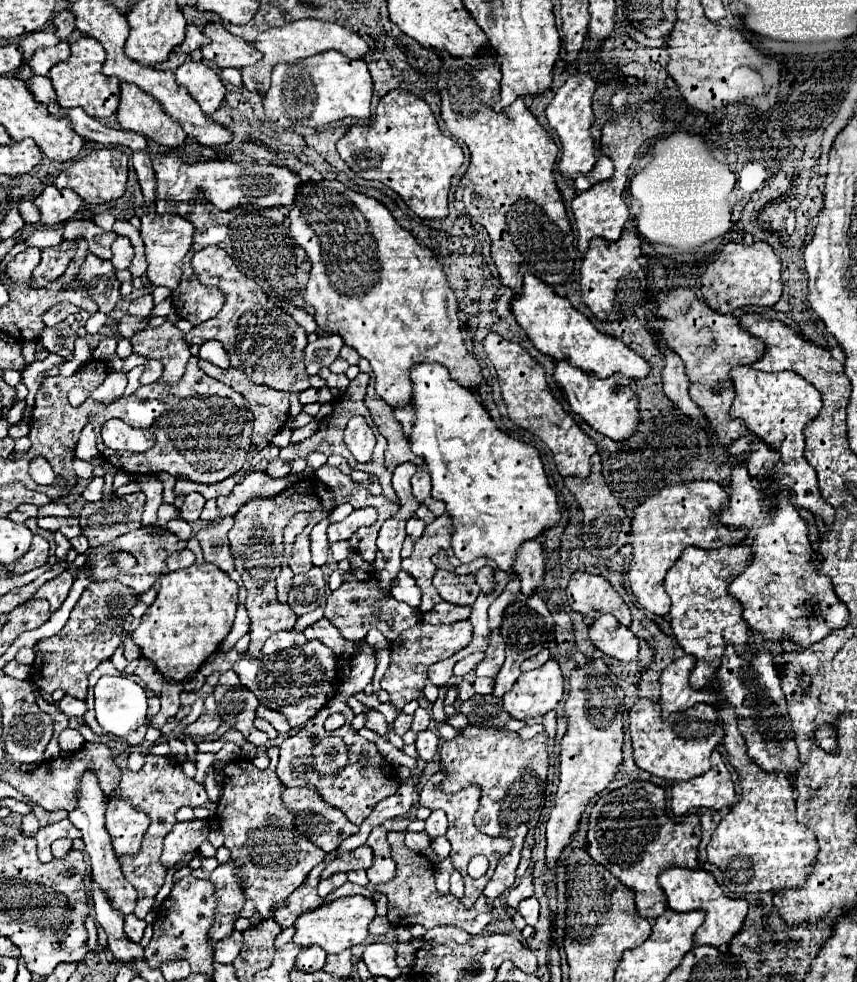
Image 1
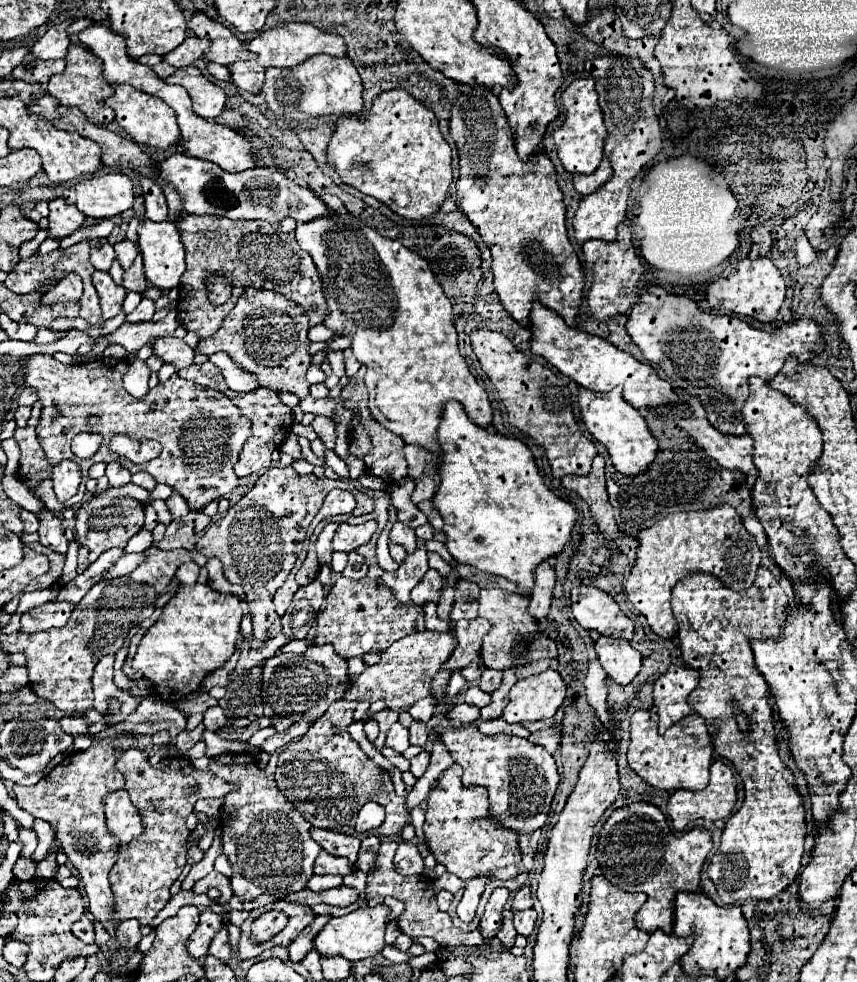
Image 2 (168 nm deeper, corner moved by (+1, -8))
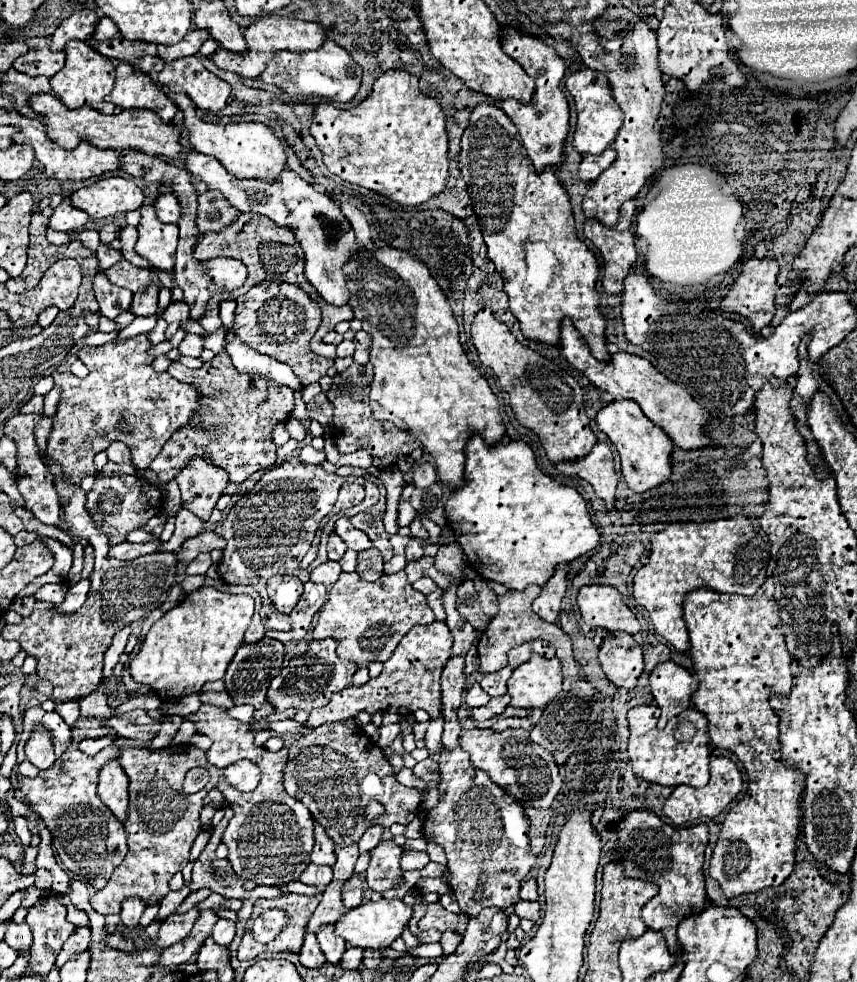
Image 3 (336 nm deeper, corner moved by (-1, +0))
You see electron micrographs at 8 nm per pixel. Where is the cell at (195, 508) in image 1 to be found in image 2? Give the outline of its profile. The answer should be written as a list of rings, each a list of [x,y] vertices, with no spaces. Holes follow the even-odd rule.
[[[189,512],[187,516],[175,518],[169,526],[167,532],[163,536],[161,542],[153,542],[155,548],[161,550],[173,550],[173,548],[185,548],[189,551],[197,551],[195,546],[195,530],[193,530],[193,518],[197,512]]]

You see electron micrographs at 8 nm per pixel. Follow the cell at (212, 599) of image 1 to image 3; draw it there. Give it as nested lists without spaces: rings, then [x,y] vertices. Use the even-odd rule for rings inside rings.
[[[201,586],[151,626],[141,652],[131,660],[129,672],[135,682],[149,684],[161,700],[199,692],[205,682],[225,676],[229,662],[243,644],[243,634],[251,624],[251,616],[251,596],[227,594],[213,586]]]

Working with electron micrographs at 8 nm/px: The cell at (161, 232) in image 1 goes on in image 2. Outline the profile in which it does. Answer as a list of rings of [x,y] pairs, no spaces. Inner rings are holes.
[[[143,220],[137,232],[147,280],[163,292],[177,288],[185,272],[185,246],[177,226],[173,222]]]

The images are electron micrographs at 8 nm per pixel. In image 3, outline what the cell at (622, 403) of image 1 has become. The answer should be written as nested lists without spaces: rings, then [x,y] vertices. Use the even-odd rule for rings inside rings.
[[[613,400],[605,408],[599,410],[595,418],[601,432],[607,434],[607,438],[615,444],[619,456],[621,456],[621,472],[627,482],[627,486],[633,492],[645,492],[649,488],[655,488],[667,476],[671,474],[671,450],[673,442],[665,432],[661,432],[659,426],[655,426],[635,404],[635,400]]]

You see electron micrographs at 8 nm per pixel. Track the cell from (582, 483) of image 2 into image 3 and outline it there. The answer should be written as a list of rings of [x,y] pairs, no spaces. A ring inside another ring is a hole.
[[[597,442],[595,448],[579,462],[559,462],[557,470],[563,474],[571,474],[587,480],[595,494],[605,502],[607,510],[613,510],[615,504],[615,488],[619,478],[613,470],[613,454],[605,442]]]

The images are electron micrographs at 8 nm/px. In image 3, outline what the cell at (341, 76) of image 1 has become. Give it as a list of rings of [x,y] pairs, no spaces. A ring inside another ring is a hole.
[[[327,40],[315,52],[303,52],[303,54],[293,54],[287,50],[277,52],[269,60],[265,72],[261,74],[261,80],[279,86],[283,92],[291,96],[319,96],[329,102],[347,104],[355,98],[361,86],[361,66],[339,44]]]

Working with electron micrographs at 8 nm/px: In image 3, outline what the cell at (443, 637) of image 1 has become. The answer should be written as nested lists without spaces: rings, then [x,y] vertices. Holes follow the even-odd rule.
[[[431,622],[425,626],[413,626],[395,648],[393,656],[383,664],[383,672],[377,678],[371,678],[363,686],[349,686],[343,692],[335,694],[333,700],[317,710],[309,712],[305,722],[307,728],[317,728],[325,722],[353,718],[357,712],[365,710],[369,714],[375,712],[395,712],[407,716],[409,712],[423,708],[429,712],[431,718],[439,716],[441,710],[441,690],[439,690],[439,676],[443,666],[449,660],[451,648],[451,630],[445,622]]]

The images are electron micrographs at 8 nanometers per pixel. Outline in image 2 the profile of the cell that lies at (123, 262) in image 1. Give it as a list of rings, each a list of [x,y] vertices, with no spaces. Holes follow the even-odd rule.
[[[123,240],[123,242],[117,242],[117,244],[115,244],[115,252],[117,252],[117,260],[119,260],[121,266],[127,270],[127,268],[133,264],[133,260],[137,258],[139,248],[137,248],[137,244],[131,242],[131,240]]]

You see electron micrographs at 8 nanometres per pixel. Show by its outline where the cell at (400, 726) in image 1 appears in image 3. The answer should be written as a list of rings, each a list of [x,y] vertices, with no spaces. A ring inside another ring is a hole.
[[[385,724],[385,726],[381,726],[379,728],[379,746],[389,746],[397,736],[399,736],[399,732],[401,732],[401,728],[399,728],[399,724]]]

